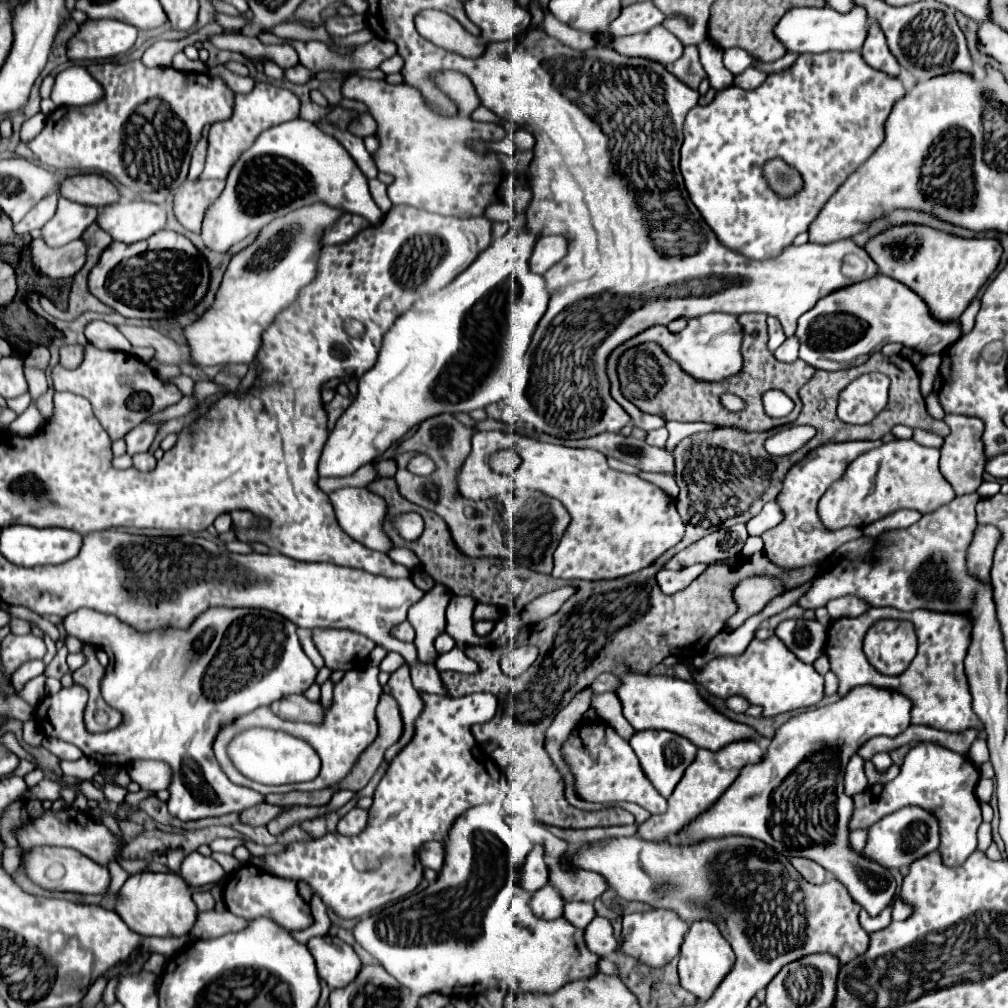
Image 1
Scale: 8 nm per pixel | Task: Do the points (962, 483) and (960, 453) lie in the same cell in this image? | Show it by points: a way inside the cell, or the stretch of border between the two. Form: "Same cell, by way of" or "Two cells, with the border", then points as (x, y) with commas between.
Same cell, by way of (962, 468)

